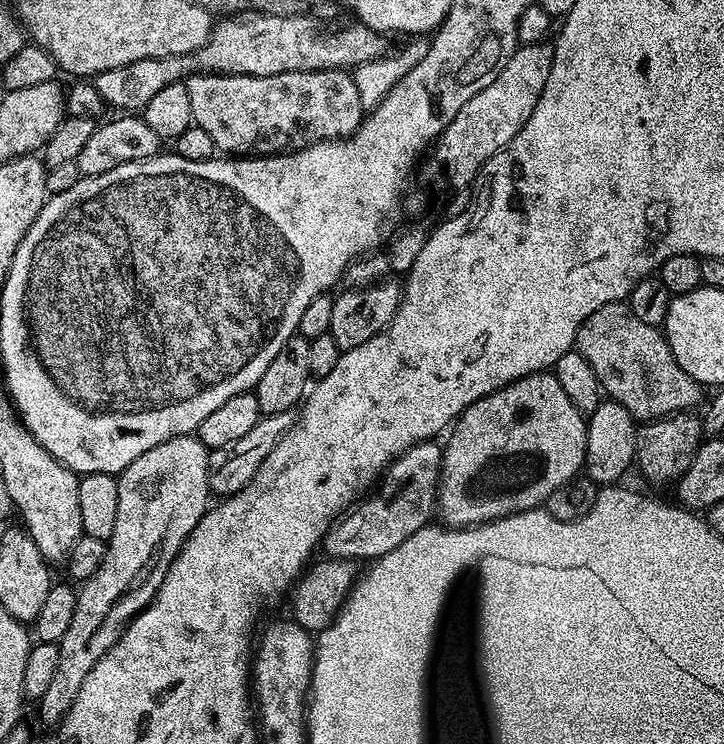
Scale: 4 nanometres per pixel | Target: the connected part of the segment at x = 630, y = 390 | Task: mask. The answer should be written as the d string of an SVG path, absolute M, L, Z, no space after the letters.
M627 303L607 304L602 310L594 310L590 318L578 330L575 347L580 348L586 363L592 367L596 380L608 391L607 395L617 400L621 406L632 415L633 421L651 422L663 420L675 413L683 413L685 410L692 410L692 407L700 400L701 385L678 366L674 354L668 349L668 341L664 339L663 331L657 325L641 322L634 318L632 309Z

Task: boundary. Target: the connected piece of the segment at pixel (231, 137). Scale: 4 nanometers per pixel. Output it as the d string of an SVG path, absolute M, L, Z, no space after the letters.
M344 70L322 72L283 72L273 76L226 76L223 74L193 74L187 77L193 125L210 134L217 153L232 158L255 158L296 152L322 140L351 136L366 110L358 98L358 88Z

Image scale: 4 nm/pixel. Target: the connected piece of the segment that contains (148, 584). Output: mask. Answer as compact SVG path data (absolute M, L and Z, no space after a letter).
M195 434L175 436L146 454L138 454L130 466L118 476L118 515L114 521L114 534L106 542L101 564L91 577L79 585L76 594L74 619L70 621L70 630L60 640L58 654L58 670L46 690L46 694L38 702L38 708L44 716L53 722L59 721L70 710L78 690L82 690L82 682L86 682L86 674L116 644L116 640L125 630L129 620L143 608L147 608L156 599L156 591L162 586L170 566L176 561L176 555L188 540L188 536L198 526L198 522L210 507L210 489L208 487L208 453L209 449Z

